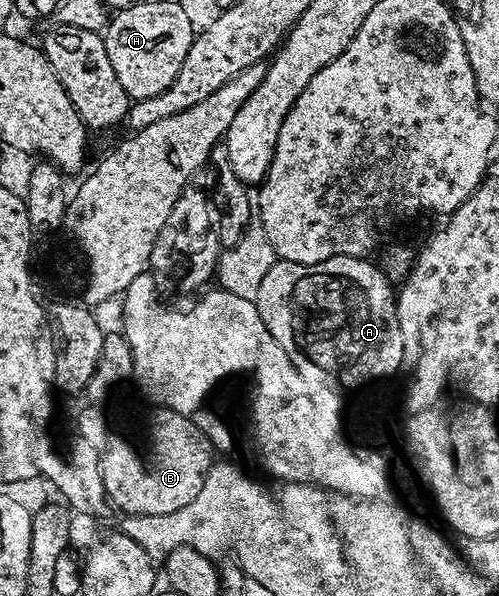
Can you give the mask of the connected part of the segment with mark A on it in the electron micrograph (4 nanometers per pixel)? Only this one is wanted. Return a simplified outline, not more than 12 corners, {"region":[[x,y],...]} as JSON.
{"region":[[363,256],[277,259],[255,301],[329,390],[405,367],[397,293]]}

